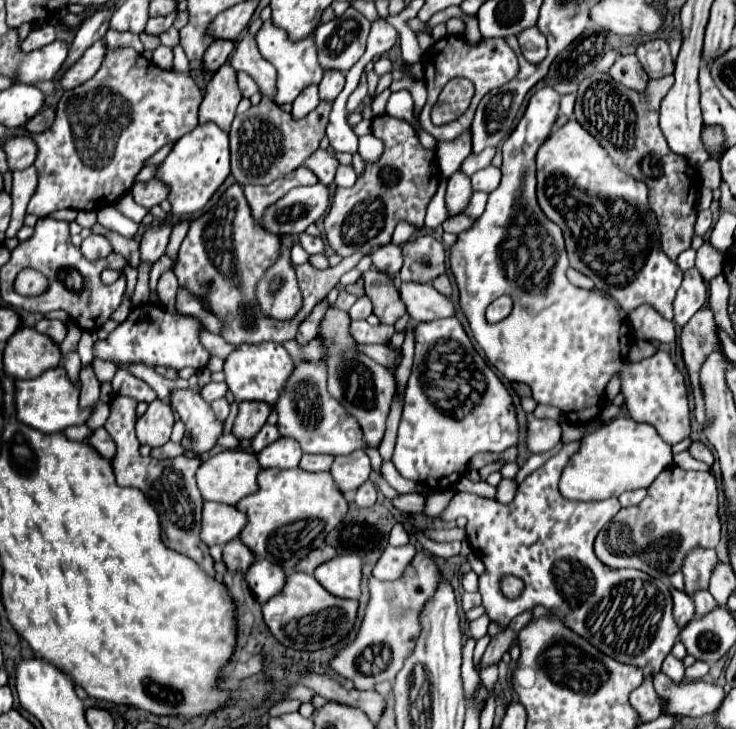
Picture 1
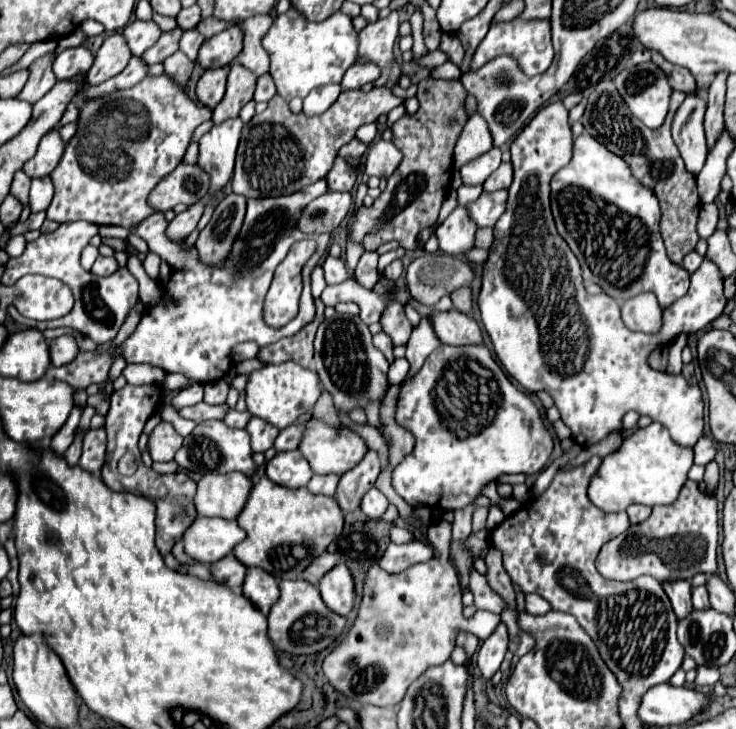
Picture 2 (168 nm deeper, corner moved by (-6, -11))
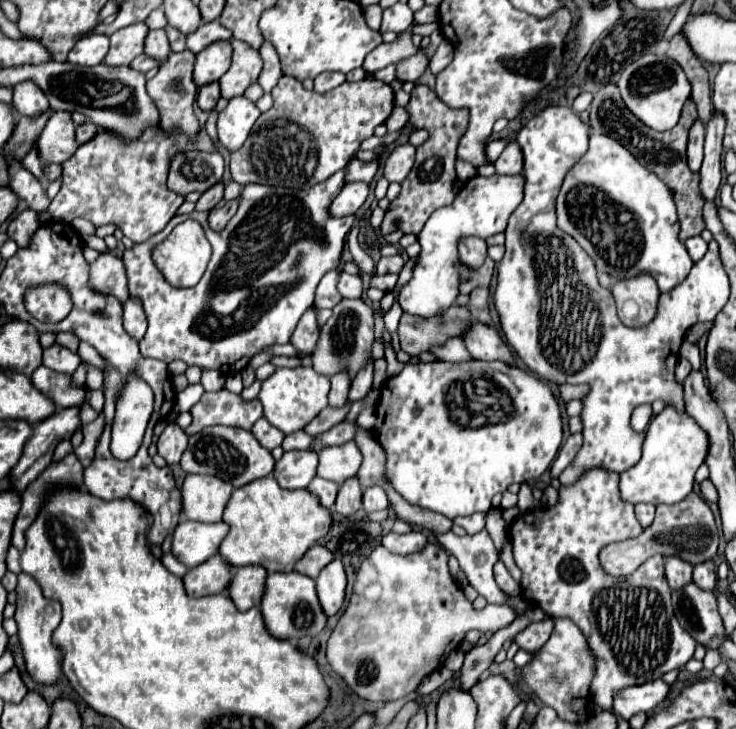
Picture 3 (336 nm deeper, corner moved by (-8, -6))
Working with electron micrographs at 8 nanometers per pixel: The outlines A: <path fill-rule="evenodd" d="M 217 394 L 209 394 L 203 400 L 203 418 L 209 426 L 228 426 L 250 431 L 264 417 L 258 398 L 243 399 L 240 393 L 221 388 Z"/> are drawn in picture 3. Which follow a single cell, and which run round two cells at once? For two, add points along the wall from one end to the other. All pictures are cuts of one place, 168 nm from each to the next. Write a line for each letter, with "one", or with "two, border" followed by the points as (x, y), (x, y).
A: one

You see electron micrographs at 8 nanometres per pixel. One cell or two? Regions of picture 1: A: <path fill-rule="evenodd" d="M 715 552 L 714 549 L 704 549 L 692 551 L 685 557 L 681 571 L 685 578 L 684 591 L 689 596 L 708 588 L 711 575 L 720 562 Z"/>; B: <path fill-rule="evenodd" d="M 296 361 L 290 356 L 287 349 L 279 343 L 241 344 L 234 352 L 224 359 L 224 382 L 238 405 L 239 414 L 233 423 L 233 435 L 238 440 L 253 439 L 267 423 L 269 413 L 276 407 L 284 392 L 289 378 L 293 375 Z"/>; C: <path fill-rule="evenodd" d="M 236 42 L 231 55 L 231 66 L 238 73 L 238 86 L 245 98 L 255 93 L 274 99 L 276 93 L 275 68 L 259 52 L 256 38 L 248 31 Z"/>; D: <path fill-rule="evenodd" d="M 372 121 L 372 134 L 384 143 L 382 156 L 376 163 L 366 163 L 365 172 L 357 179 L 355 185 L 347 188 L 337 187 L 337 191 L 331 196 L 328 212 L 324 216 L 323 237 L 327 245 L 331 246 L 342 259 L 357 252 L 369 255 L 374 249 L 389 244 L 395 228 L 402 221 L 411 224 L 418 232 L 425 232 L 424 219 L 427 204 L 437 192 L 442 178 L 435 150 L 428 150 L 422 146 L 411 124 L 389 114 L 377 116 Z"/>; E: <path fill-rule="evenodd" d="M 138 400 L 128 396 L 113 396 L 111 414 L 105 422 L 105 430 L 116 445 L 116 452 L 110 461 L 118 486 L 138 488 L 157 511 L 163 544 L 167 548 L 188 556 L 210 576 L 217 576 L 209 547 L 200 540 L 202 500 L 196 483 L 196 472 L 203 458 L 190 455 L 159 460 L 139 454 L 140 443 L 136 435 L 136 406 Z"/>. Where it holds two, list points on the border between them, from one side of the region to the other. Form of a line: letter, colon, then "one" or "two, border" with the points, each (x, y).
A: one
B: two, border (239, 403), (245, 400), (256, 400), (258, 402), (265, 402), (272, 408)
C: two, border (237, 72), (244, 71), (248, 74), (260, 91)
D: one
E: one

